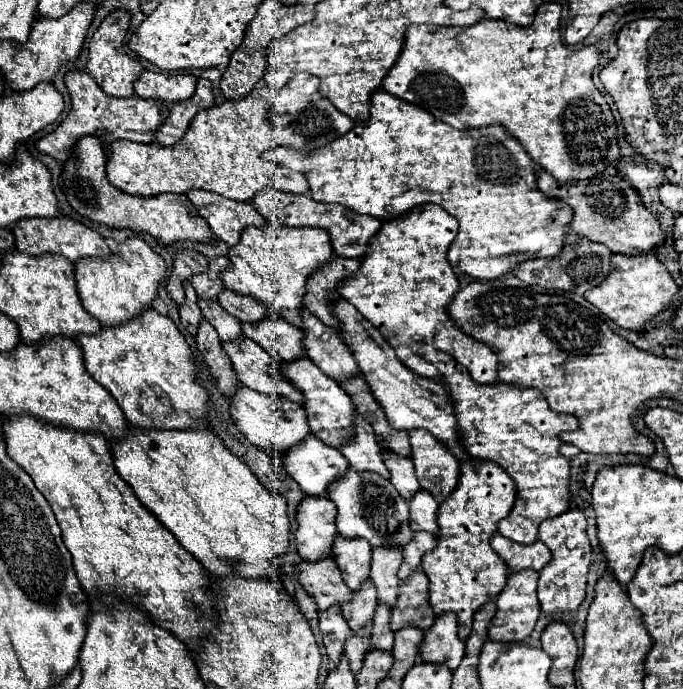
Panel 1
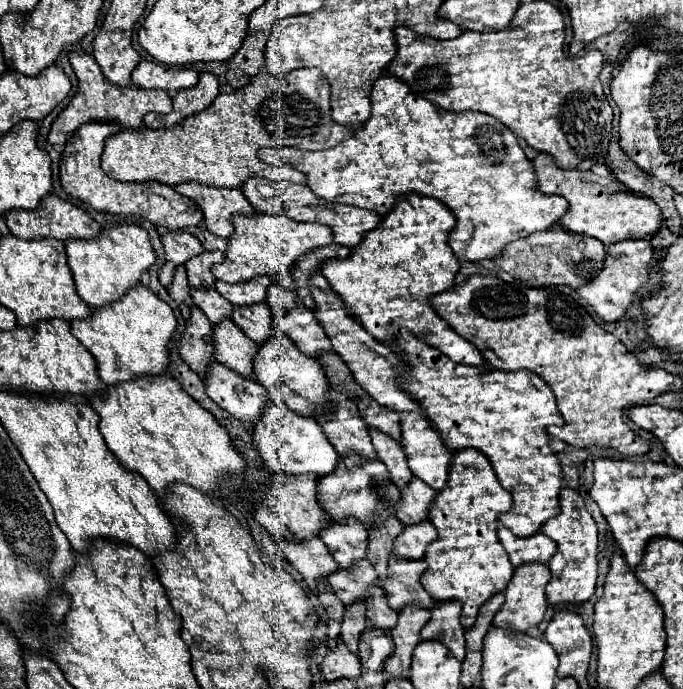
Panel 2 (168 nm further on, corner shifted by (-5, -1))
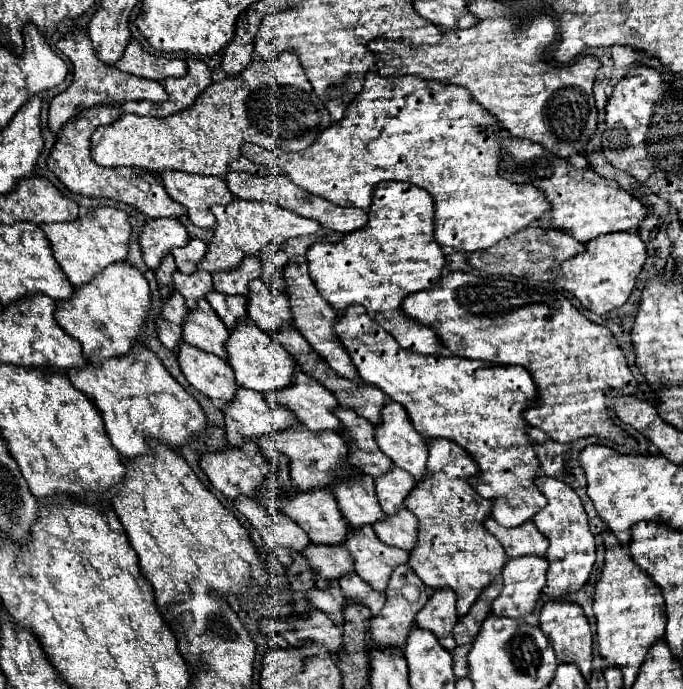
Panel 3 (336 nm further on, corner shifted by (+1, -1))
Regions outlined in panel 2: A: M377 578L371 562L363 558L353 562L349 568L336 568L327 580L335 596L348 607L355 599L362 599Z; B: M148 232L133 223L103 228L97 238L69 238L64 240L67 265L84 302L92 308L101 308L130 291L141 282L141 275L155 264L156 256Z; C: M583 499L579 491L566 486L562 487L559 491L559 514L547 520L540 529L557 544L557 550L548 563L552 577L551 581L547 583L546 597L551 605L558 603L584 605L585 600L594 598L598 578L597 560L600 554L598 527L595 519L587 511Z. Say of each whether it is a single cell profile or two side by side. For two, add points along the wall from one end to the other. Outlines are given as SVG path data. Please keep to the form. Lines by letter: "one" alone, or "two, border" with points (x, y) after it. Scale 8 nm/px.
A: one
B: one
C: one

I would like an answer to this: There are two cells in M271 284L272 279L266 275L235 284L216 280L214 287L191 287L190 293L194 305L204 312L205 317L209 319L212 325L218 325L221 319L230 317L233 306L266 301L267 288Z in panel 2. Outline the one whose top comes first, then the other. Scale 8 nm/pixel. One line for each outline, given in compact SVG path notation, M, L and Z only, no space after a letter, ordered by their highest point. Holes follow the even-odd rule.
M263 275L235 284L216 280L214 287L221 296L231 302L232 306L243 306L266 301L267 288L271 284L270 276Z
M215 287L192 288L191 299L194 305L204 312L212 325L220 324L221 319L230 317L233 306L225 297L221 296Z

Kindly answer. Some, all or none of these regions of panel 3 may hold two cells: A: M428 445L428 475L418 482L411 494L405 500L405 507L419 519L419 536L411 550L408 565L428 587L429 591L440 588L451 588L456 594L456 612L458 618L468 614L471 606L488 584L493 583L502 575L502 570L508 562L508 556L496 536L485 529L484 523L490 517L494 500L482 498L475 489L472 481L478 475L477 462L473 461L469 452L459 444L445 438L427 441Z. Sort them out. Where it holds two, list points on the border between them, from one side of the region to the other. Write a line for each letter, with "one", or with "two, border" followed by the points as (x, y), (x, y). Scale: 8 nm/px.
A: one

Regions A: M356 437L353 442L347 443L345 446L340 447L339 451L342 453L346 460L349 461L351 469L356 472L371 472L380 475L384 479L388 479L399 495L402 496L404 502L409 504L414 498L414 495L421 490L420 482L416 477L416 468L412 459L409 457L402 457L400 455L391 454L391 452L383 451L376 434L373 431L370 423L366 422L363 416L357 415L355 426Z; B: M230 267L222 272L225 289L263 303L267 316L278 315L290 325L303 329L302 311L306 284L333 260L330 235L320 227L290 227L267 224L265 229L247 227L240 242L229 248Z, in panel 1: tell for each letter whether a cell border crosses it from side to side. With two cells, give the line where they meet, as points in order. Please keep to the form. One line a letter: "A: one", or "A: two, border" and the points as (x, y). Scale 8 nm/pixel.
A: two, border (383, 451), (381, 456), (390, 475), (389, 479)
B: one

